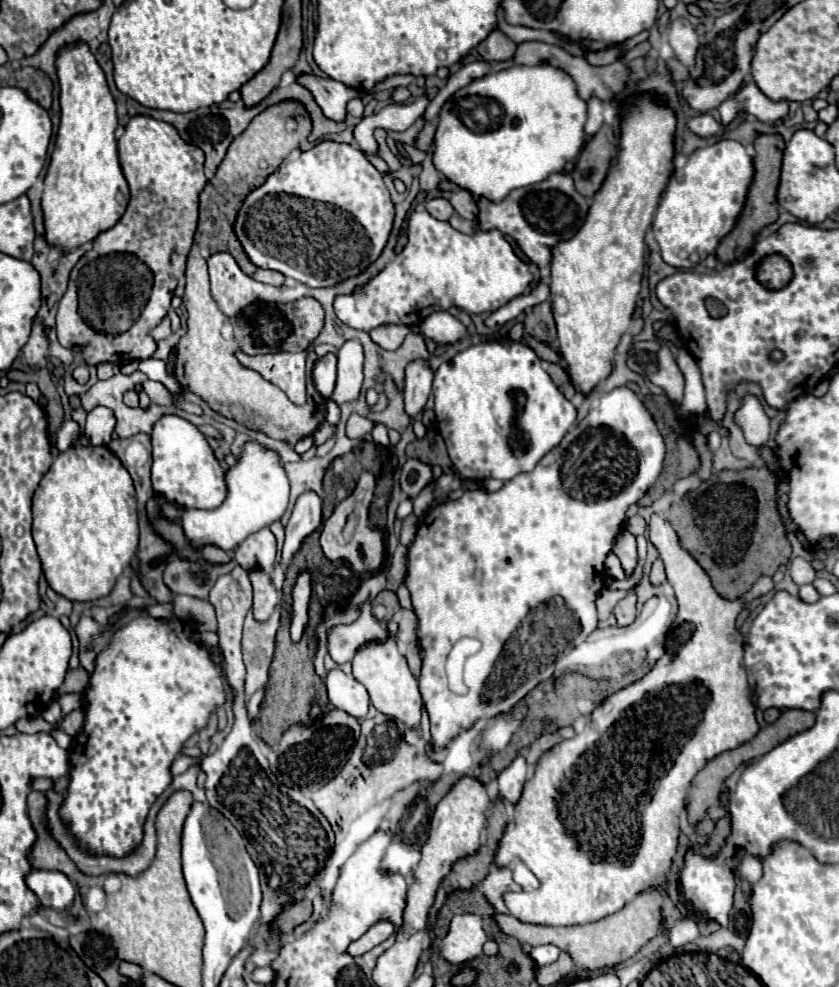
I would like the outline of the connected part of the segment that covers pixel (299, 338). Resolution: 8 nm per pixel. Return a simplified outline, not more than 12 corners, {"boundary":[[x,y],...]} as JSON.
{"boundary":[[312,297],[280,305],[294,333],[290,351],[306,351],[324,327],[322,305]]}

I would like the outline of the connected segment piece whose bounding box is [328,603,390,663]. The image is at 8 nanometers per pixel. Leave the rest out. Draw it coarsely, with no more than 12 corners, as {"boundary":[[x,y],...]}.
{"boundary":[[370,603],[352,625],[330,629],[330,657],[352,661],[362,645],[384,643],[390,631]]}

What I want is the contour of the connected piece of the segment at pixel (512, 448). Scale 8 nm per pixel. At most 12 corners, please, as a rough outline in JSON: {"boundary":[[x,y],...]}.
{"boundary":[[480,343],[434,375],[464,479],[508,481],[576,409],[522,343]]}

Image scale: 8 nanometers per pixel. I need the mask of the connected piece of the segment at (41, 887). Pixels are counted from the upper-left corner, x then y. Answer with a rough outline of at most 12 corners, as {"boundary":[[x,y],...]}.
{"boundary":[[30,871],[24,877],[40,905],[66,911],[74,885],[58,871]]}

